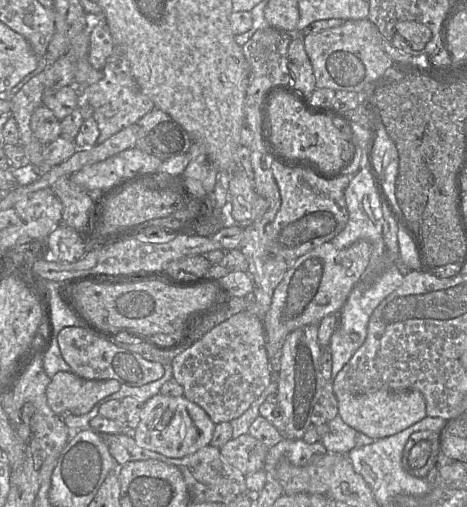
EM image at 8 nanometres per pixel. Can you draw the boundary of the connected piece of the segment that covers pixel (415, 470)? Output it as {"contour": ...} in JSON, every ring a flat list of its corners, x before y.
{"contour":[[433,431,413,433,402,453,402,467,410,475,425,478,436,465,440,453,440,435]]}

